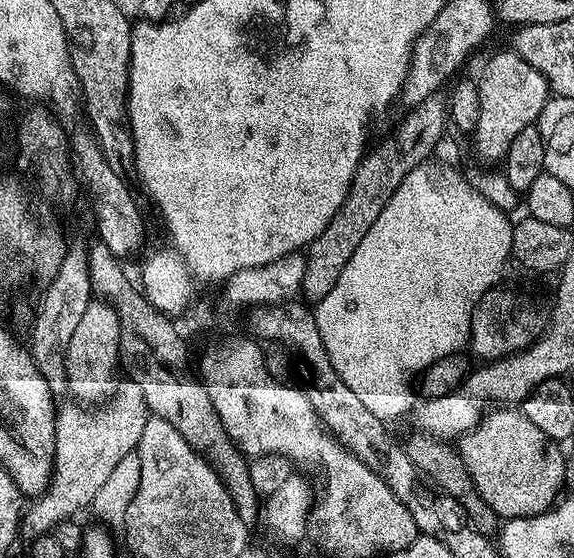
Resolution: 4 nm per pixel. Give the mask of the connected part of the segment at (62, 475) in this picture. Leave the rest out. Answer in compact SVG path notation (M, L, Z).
M133 381L117 384L113 396L97 409L87 409L82 405L66 407L57 412L54 424L54 473L45 495L37 496L34 503L25 508L20 519L20 531L30 541L41 535L48 535L66 519L73 519L93 504L96 493L104 486L104 481L112 474L112 469L124 457L135 454L138 442L144 433L144 425L151 419L146 408L140 385Z

